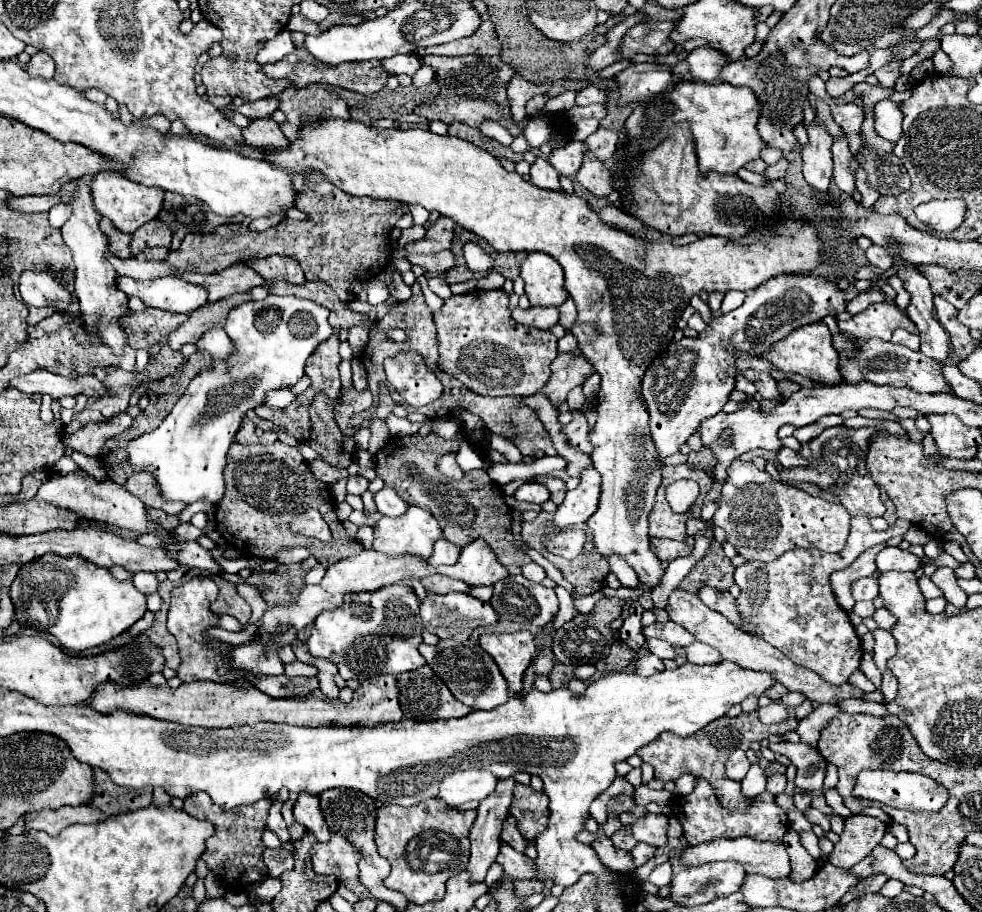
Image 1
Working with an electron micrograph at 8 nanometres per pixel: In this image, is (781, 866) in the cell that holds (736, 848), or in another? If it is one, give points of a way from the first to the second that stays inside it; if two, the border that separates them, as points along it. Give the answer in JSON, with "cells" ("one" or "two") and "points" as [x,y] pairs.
{"cells":"one","points":[[758,856]]}

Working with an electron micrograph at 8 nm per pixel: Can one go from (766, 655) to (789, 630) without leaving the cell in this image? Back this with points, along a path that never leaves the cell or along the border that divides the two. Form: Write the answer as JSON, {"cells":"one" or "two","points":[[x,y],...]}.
{"cells":"two","points":[[752,632],[754,636],[760,637],[769,645],[775,647],[776,650],[781,651],[785,657],[788,657],[799,667],[806,667],[821,677]]}

